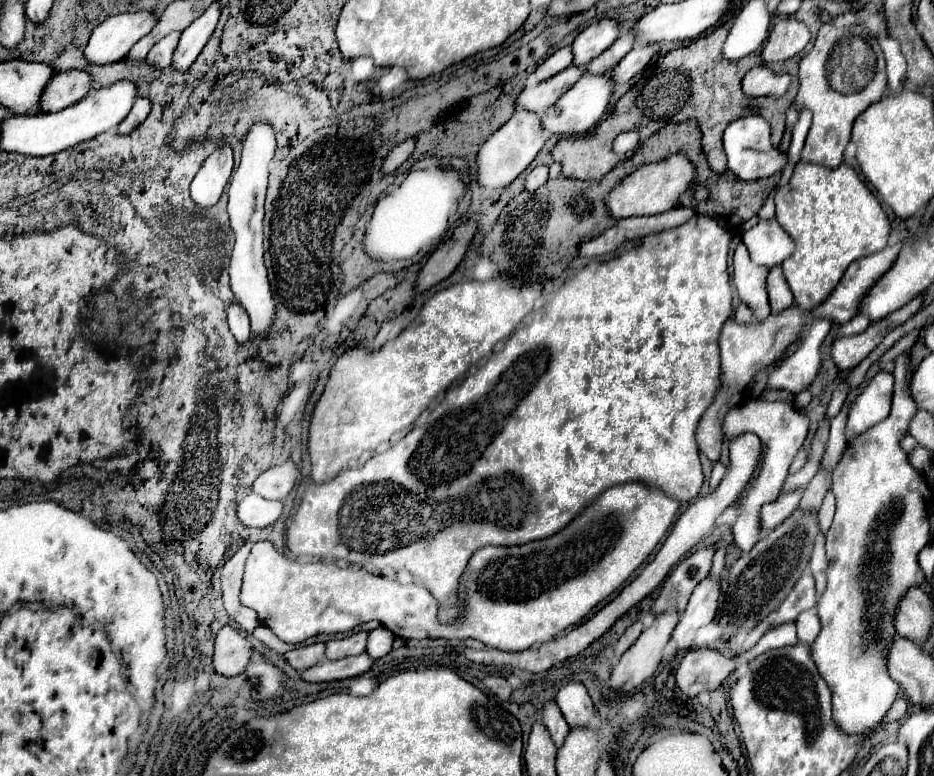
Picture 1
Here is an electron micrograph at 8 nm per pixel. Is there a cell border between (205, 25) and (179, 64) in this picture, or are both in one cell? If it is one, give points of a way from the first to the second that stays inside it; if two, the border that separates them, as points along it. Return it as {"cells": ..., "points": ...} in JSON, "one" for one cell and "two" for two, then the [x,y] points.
{"cells":"one","points":[[184,60]]}

